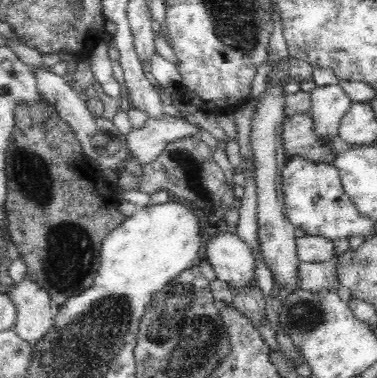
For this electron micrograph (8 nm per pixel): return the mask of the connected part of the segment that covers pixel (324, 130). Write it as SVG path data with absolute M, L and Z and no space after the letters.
M338 83L334 86L316 86L309 94L312 108L308 113L314 120L316 133L339 153L343 148L339 139L339 128L342 118L353 104L352 100Z

